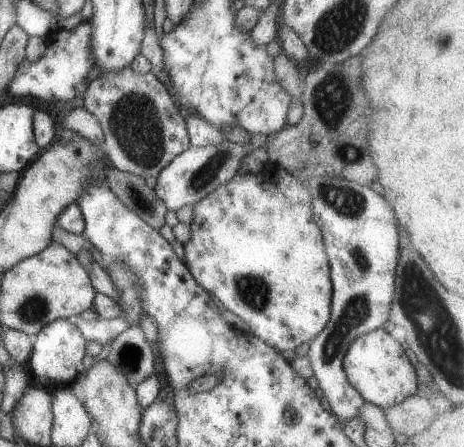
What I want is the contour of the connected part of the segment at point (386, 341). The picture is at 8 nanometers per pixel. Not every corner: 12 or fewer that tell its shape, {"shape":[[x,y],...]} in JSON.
{"shape":[[395,333],[348,347],[343,368],[366,403],[385,410],[418,392]]}

